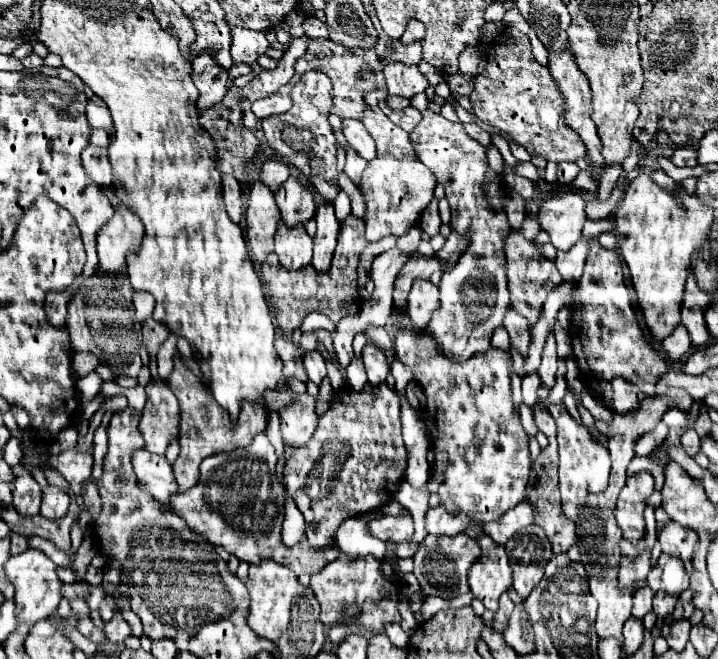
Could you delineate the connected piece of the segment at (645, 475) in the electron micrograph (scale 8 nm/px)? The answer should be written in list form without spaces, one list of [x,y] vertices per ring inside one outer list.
[[[638,472],[626,480],[618,496],[614,510],[616,522],[622,528],[626,540],[636,544],[644,536],[644,508],[646,498],[654,492],[654,476],[650,472]]]

